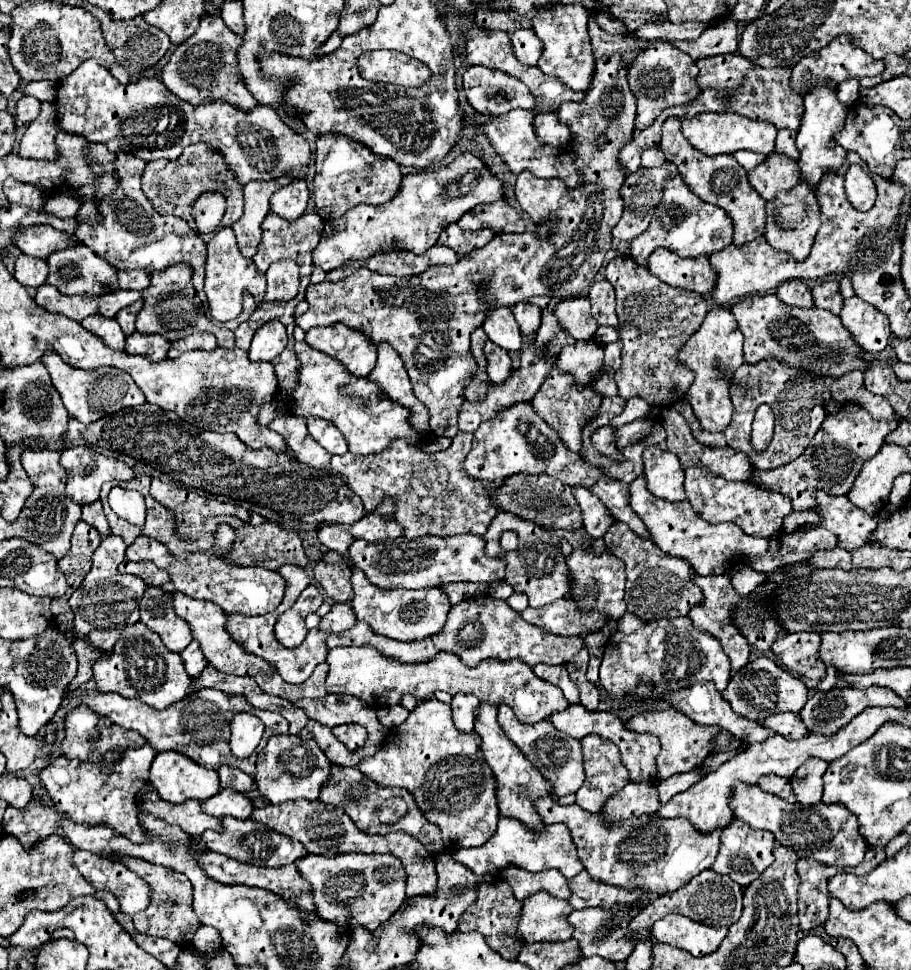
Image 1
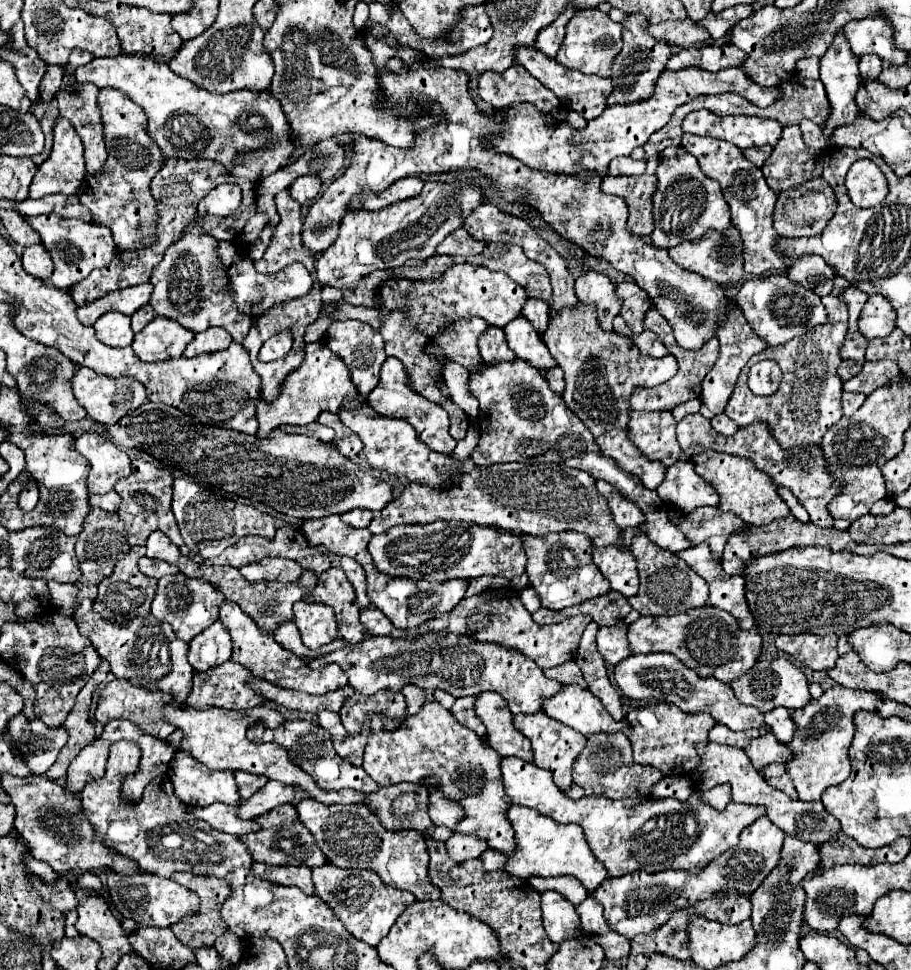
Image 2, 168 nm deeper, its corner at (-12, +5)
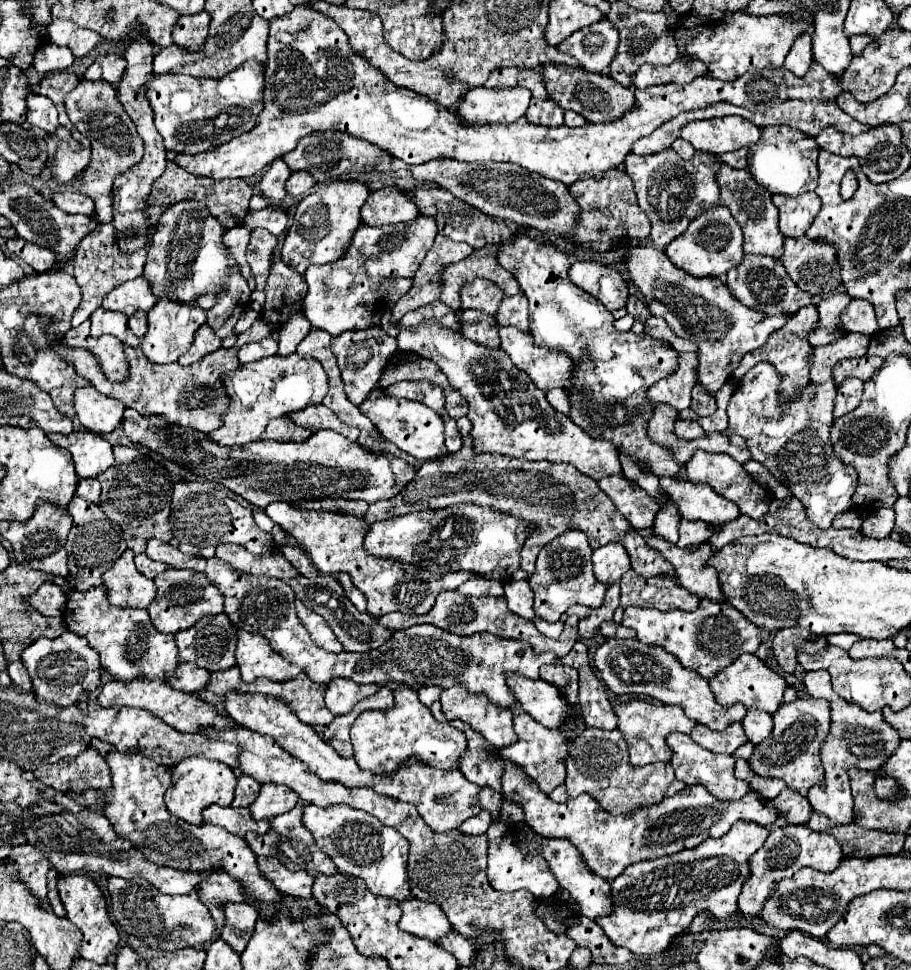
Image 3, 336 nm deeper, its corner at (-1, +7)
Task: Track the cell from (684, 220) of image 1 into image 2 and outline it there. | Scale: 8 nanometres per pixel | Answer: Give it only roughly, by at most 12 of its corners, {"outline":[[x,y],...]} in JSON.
{"outline":[[681,145],[659,155],[653,245],[729,227],[715,179]]}

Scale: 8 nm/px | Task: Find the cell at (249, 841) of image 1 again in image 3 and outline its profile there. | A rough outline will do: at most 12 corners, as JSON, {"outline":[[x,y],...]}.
{"outline":[[294,809],[268,819],[270,833],[246,833],[256,855],[290,871],[336,873]]}

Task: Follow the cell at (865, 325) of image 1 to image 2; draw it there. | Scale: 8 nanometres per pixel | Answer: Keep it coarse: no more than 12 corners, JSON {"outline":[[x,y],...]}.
{"outline":[[871,295],[859,315],[859,333],[887,337],[895,329],[895,309]]}

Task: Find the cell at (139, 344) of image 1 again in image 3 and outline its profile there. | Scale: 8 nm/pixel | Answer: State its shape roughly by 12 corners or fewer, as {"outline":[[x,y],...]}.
{"outline":[[158,301],[140,349],[152,363],[176,361],[204,323],[200,307]]}

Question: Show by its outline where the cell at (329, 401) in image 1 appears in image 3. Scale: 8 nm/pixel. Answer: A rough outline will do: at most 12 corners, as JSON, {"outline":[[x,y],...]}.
{"outline":[[272,355],[224,377],[232,403],[210,439],[258,441],[270,419],[322,403],[314,357]]}

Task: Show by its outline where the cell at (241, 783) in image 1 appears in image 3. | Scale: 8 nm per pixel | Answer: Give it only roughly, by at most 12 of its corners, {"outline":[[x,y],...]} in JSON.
{"outline":[[240,775],[232,807],[248,807],[258,795],[258,781]]}

